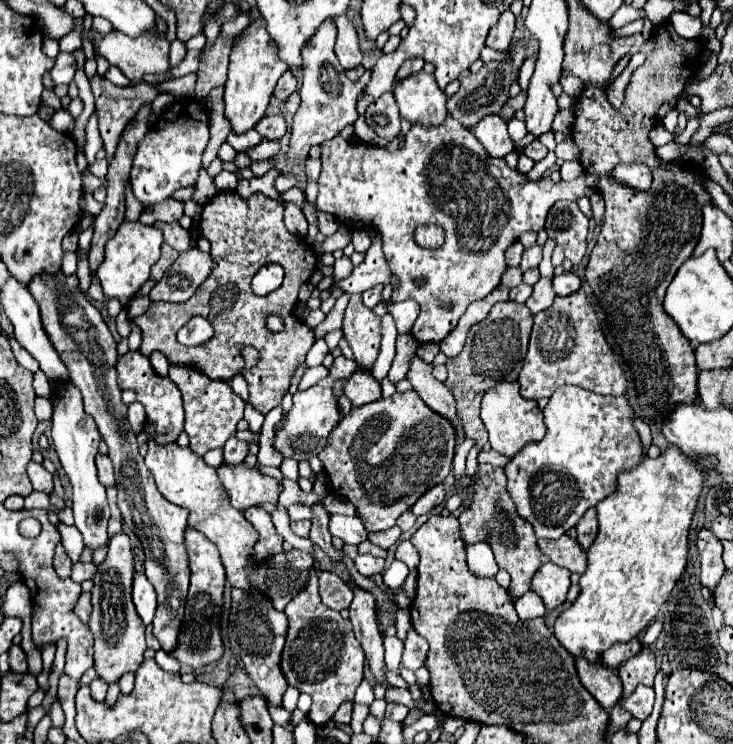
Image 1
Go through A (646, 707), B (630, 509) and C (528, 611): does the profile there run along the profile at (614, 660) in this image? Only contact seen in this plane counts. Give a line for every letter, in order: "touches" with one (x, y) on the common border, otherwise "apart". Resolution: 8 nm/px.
A: apart
B: touches (618, 643)
C: apart

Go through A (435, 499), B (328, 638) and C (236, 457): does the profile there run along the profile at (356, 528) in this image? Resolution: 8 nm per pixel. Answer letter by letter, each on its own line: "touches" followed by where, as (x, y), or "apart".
A: apart
B: apart
C: apart

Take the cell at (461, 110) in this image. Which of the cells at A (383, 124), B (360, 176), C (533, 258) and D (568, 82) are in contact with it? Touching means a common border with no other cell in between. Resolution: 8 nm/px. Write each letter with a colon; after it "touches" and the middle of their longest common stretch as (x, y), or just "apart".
A: apart
B: touches (460, 123)
C: apart
D: apart

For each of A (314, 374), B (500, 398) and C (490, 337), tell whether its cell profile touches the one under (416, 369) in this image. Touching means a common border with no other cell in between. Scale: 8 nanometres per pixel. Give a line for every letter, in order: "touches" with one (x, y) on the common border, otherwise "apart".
A: apart
B: apart
C: touches (456, 409)

